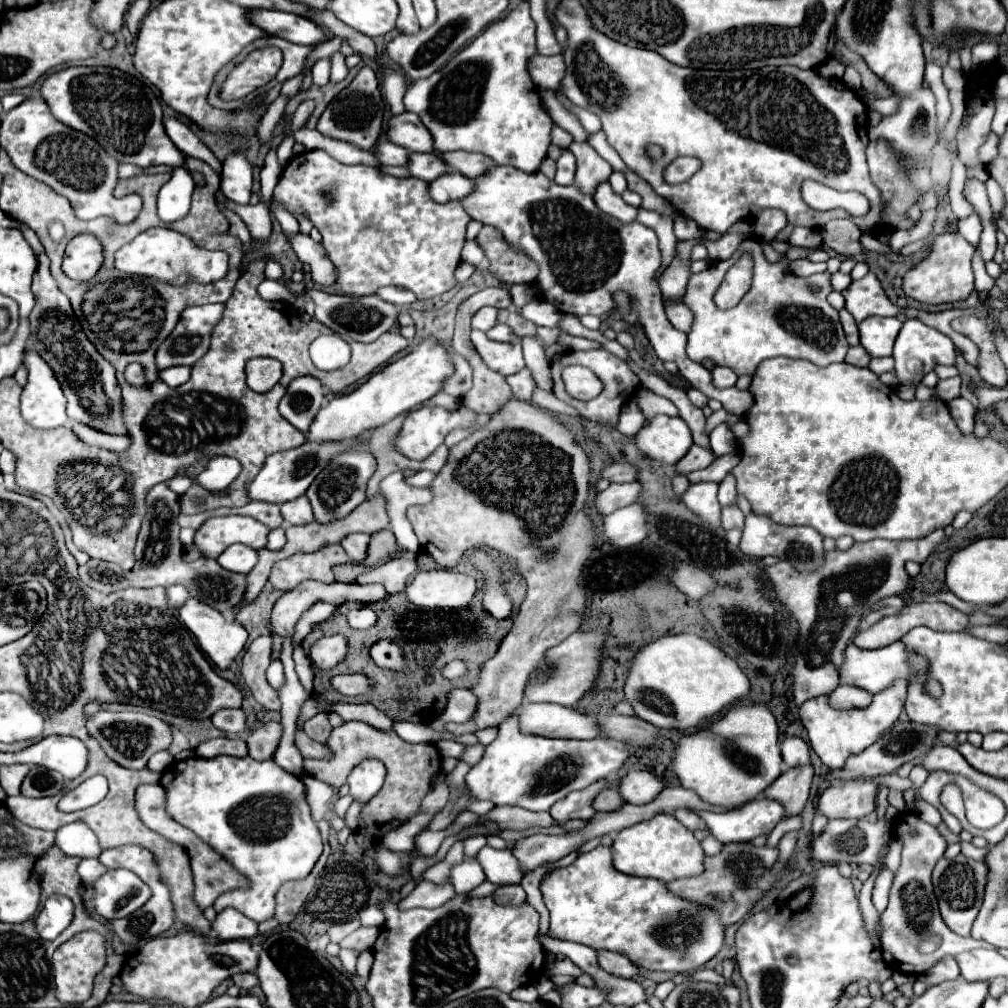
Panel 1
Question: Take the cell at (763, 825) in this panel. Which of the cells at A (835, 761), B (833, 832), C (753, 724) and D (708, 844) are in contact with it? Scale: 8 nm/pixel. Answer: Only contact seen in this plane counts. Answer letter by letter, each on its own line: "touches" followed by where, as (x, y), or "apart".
A: apart
B: apart
C: touches (747, 802)
D: touches (715, 838)

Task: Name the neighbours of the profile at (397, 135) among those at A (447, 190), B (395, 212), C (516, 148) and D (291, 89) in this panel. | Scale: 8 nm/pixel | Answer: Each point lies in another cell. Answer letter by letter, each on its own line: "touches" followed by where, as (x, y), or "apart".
A: apart
B: apart
C: touches (423, 125)
D: apart

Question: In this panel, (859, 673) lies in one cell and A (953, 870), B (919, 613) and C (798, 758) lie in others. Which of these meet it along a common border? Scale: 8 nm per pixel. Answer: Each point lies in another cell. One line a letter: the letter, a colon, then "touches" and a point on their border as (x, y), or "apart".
A: apart
B: touches (875, 648)
C: apart

